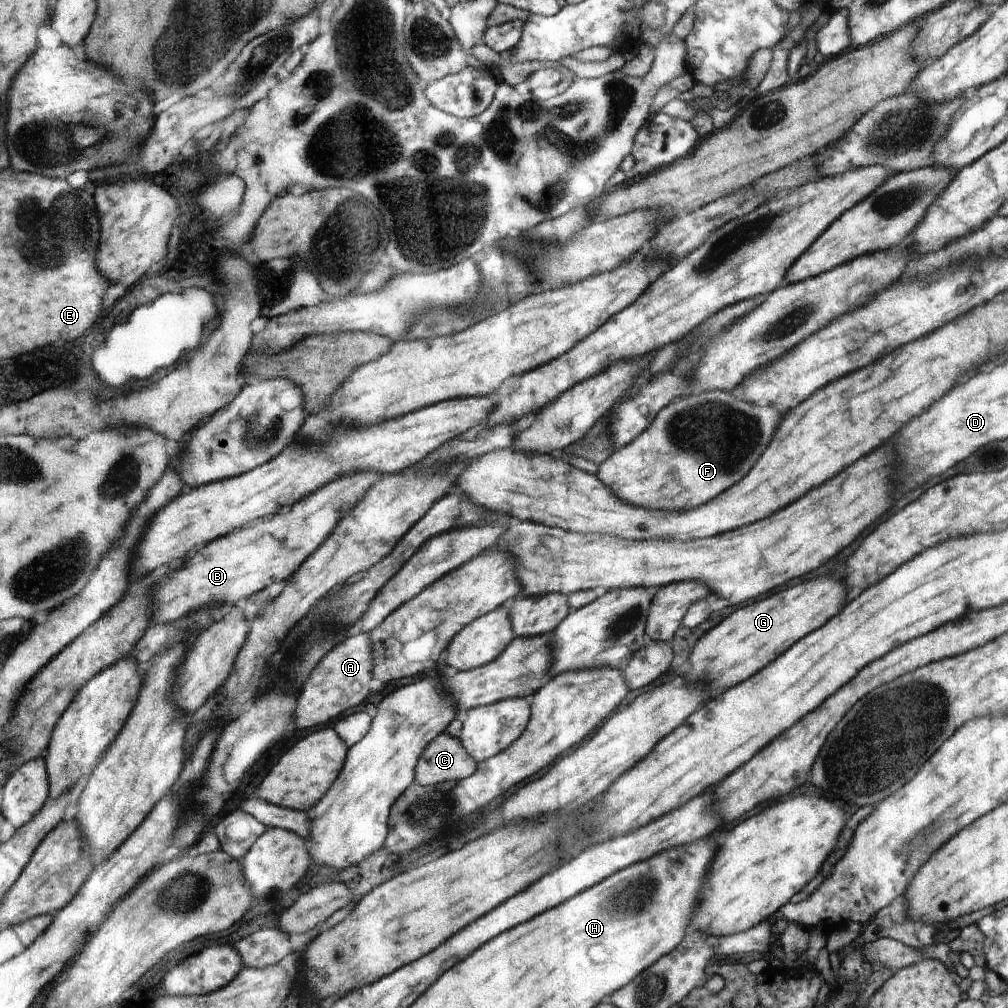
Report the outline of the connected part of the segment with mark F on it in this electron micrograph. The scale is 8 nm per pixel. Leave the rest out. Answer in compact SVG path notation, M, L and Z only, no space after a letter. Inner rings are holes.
M698 391L682 396L679 402L671 402L658 414L651 426L630 445L610 453L598 465L596 475L625 503L653 511L674 512L692 510L710 502L726 488L742 480L756 464L760 454L770 444L780 414L773 406L761 407L740 398L738 392Z

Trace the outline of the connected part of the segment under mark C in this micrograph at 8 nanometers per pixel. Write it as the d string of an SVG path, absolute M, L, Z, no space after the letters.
M447 732L439 734L418 759L415 781L422 786L462 781L475 773L478 763L459 739Z

